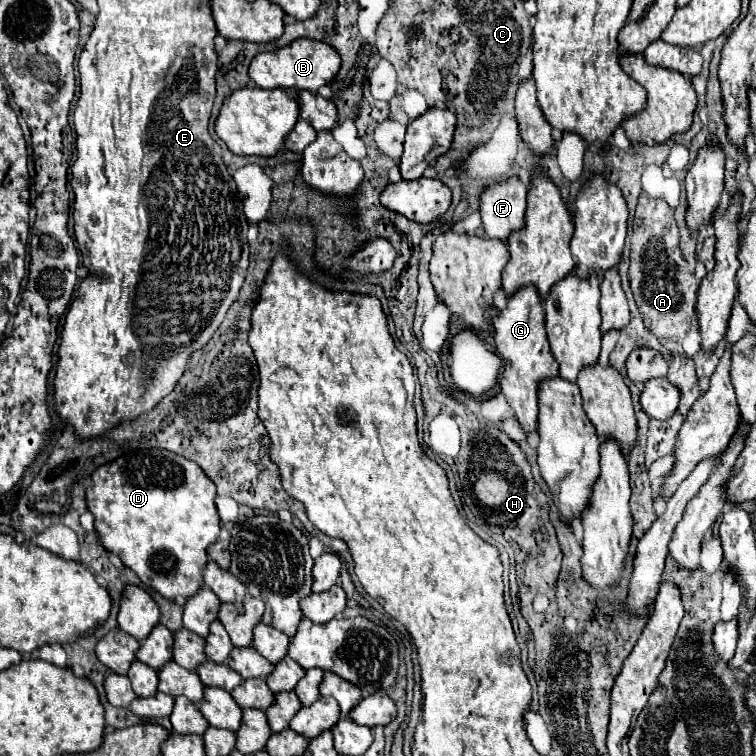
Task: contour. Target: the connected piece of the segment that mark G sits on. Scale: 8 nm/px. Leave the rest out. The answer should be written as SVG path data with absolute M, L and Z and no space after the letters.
M522 288L516 296L508 298L506 308L494 318L494 340L496 350L504 360L504 370L500 376L500 388L516 420L520 422L526 436L536 436L538 432L538 390L542 380L558 376L558 364L550 354L548 338L544 330L544 306L534 288Z

